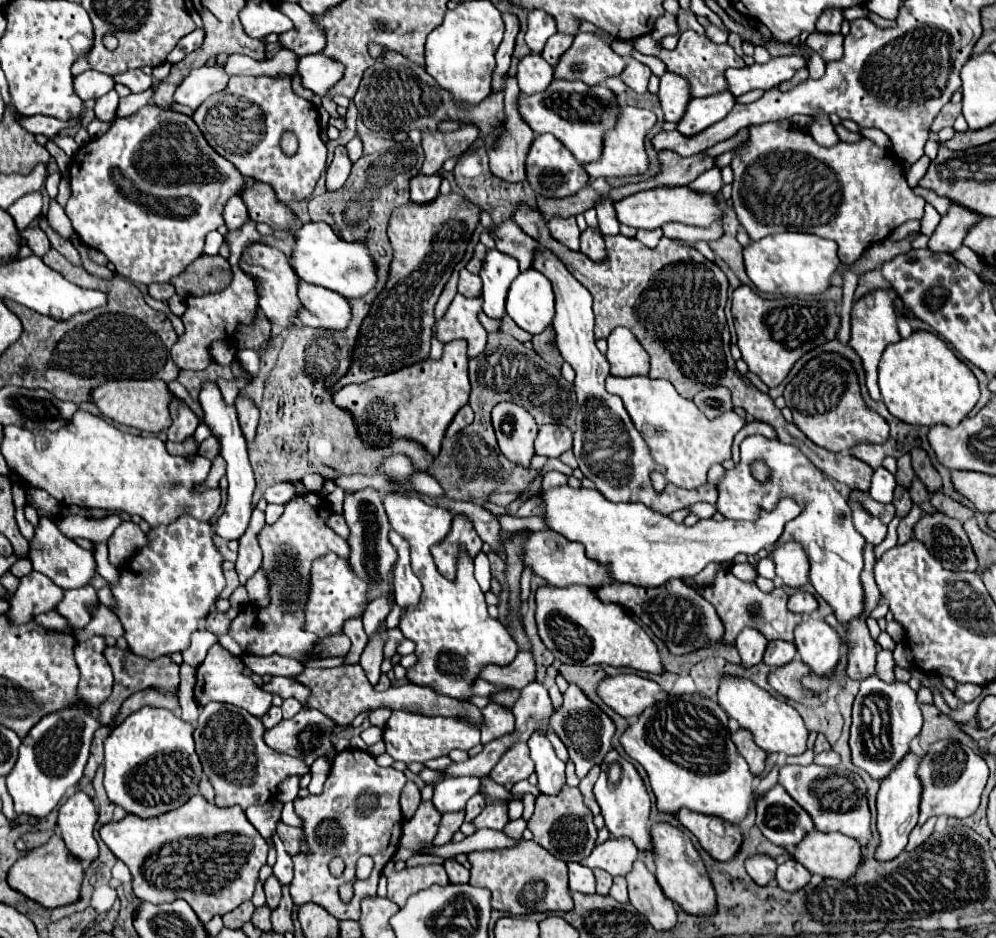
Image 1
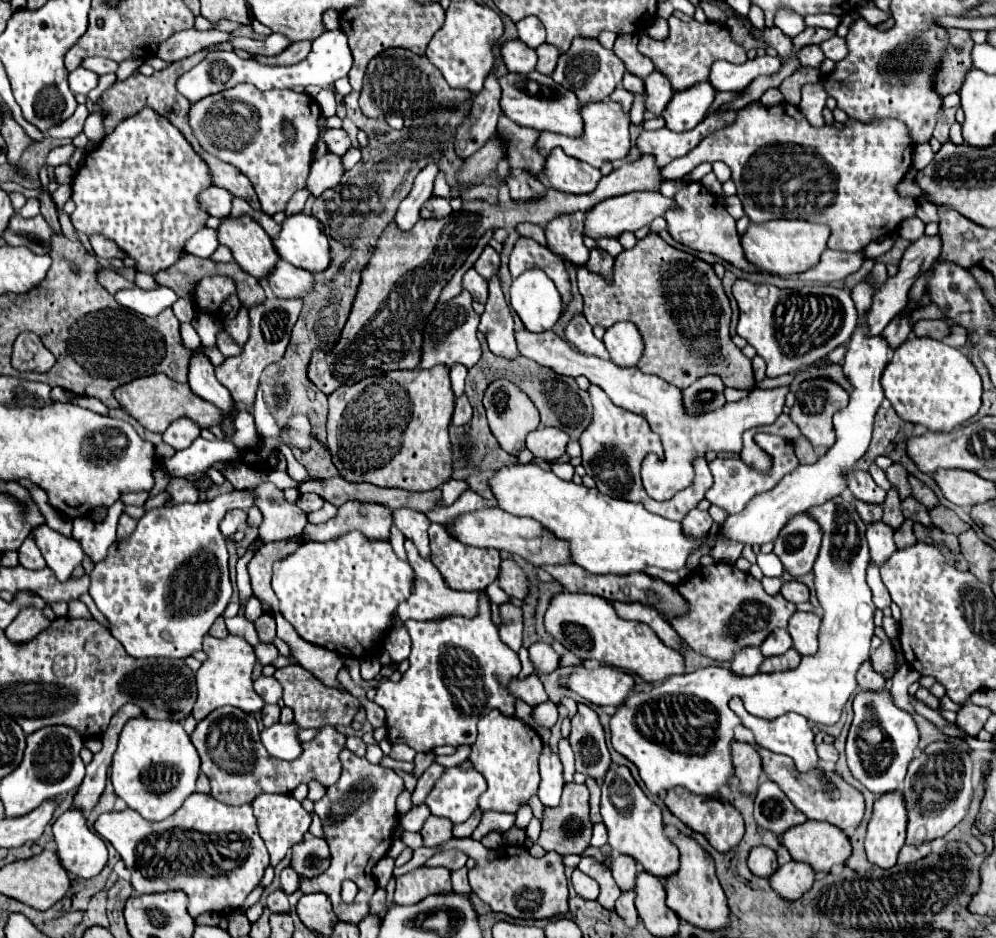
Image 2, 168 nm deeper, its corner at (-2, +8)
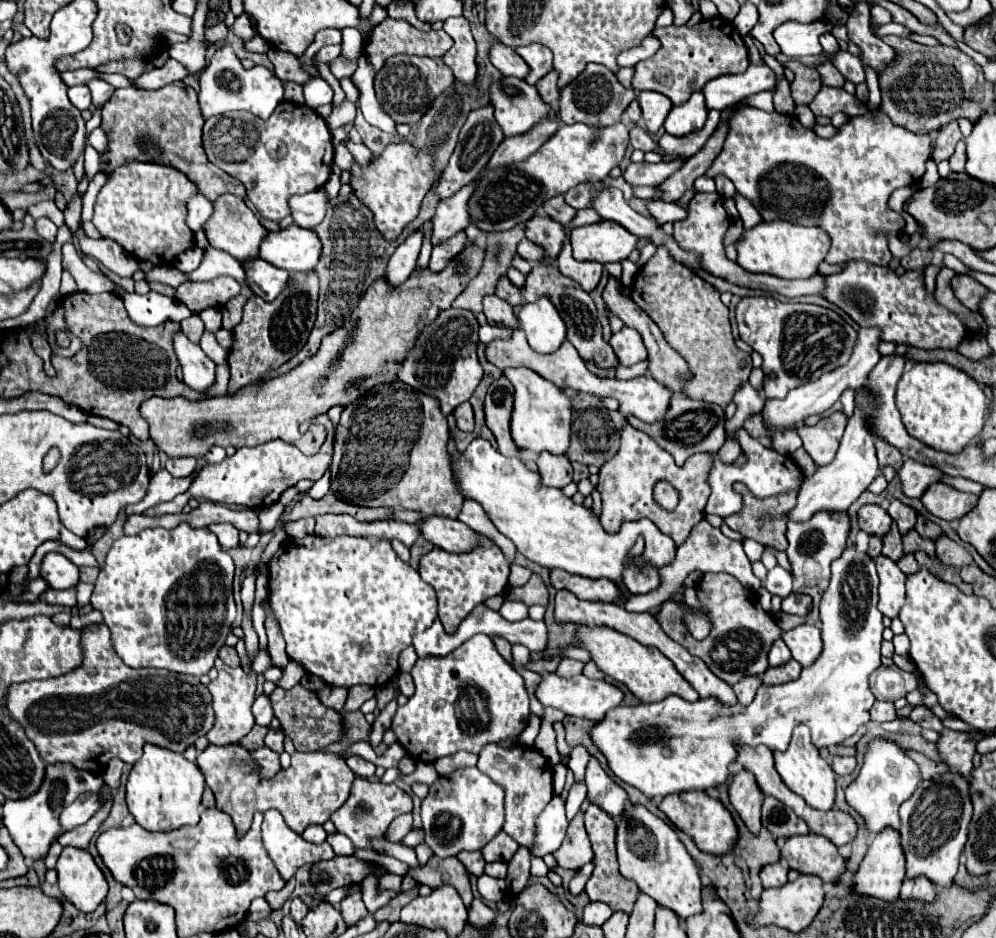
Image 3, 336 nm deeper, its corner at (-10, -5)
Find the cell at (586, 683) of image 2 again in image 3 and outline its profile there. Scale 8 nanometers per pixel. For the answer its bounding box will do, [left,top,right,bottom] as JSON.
[534,674,624,722]

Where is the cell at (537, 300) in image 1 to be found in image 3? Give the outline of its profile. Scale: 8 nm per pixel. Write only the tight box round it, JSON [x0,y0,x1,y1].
[518,298,566,354]

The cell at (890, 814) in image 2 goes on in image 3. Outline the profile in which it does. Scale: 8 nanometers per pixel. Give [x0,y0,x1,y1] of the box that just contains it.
[852,830,904,902]

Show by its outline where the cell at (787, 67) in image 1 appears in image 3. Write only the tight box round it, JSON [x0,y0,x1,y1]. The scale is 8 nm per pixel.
[702,64,774,110]

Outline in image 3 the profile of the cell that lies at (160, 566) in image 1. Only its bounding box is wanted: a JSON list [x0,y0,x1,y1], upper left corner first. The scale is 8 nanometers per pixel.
[90,524,236,676]

